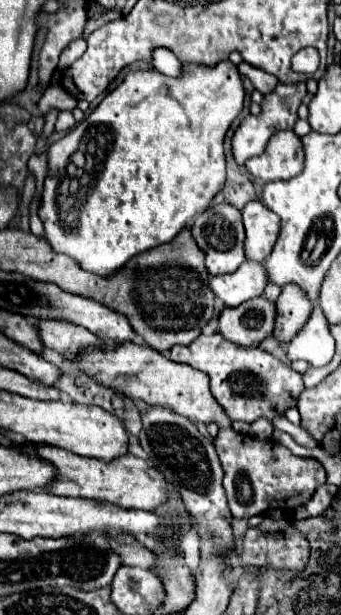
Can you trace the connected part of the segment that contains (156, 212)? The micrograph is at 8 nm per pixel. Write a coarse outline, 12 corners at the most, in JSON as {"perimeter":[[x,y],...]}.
{"perimeter":[[230,61],[130,71],[48,149],[52,249],[110,275],[224,187]]}

